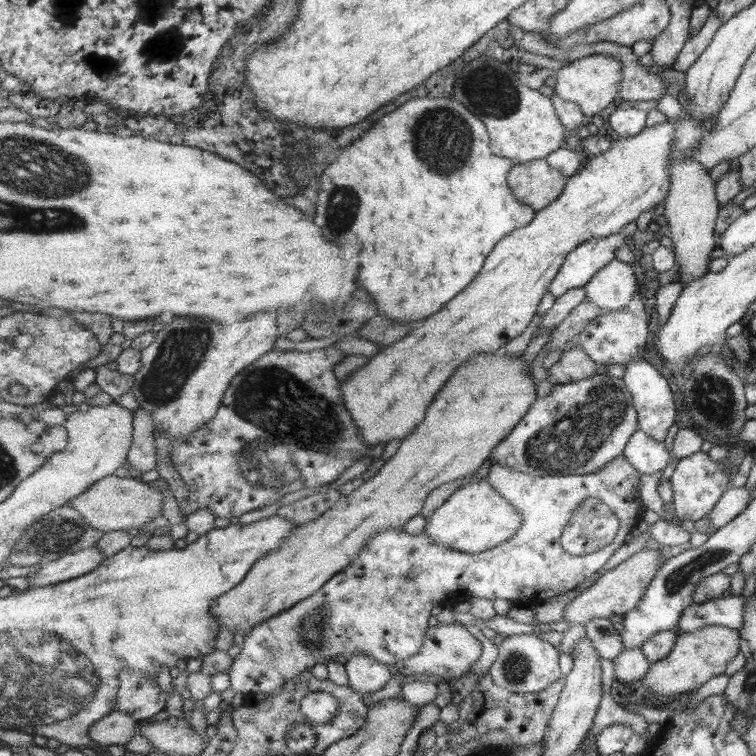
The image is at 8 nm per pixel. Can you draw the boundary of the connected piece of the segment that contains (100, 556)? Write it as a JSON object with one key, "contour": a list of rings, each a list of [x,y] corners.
{"contour":[[[98,546],[68,554],[47,563],[40,574],[29,576],[29,586],[44,587],[89,575],[100,568],[108,557],[104,549]]]}

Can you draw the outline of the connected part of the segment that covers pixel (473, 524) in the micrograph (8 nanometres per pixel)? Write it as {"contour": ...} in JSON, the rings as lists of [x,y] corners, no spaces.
{"contour":[[[489,481],[468,483],[457,490],[429,519],[427,532],[440,544],[452,550],[478,554],[510,542],[524,524],[518,506],[508,500]]]}

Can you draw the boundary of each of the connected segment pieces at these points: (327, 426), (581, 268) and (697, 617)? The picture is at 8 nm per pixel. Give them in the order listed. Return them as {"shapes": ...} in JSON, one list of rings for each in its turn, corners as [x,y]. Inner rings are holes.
{"shapes":[[[[336,345],[310,352],[302,352],[300,350],[282,352],[274,350],[265,354],[257,363],[252,364],[245,371],[242,371],[237,376],[237,379],[234,380],[230,391],[226,394],[225,403],[222,406],[221,412],[216,416],[216,419],[206,424],[206,427],[199,432],[194,433],[194,436],[190,436],[190,440],[179,440],[178,443],[174,443],[174,466],[182,473],[184,482],[190,488],[188,500],[181,505],[184,515],[187,517],[199,508],[208,507],[218,518],[230,520],[234,517],[241,517],[247,512],[254,512],[254,510],[260,510],[264,506],[280,502],[280,498],[284,498],[290,492],[296,492],[296,490],[302,490],[302,488],[320,488],[324,484],[334,483],[348,468],[352,468],[354,463],[360,462],[364,458],[372,458],[373,460],[382,459],[388,444],[370,446],[367,440],[364,439],[364,433],[362,433],[358,422],[354,420],[352,412],[346,408],[343,382],[338,377],[337,366],[338,364],[342,364],[350,354],[352,352],[347,352],[345,348],[340,348]]],[[[623,232],[588,240],[569,254],[550,291],[560,298],[573,288],[585,288],[601,268],[613,262],[616,250],[626,245],[632,246],[631,237]]],[[[743,595],[720,596],[704,604],[690,604],[684,608],[677,629],[689,633],[705,626],[720,625],[739,631],[744,624],[744,606],[746,599]]]]}

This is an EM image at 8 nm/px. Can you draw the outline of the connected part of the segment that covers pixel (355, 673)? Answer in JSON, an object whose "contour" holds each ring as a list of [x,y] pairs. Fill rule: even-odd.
{"contour":[[[368,653],[352,655],[352,659],[347,662],[347,670],[350,686],[364,695],[382,690],[395,676],[390,666],[382,664]]]}

